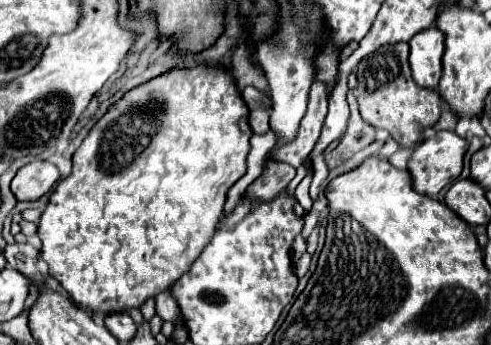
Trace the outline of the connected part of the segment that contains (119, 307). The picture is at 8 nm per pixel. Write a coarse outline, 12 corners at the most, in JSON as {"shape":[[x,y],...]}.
{"shape":[[230,72],[162,74],[74,152],[40,258],[94,314],[140,308],[246,172]]}

